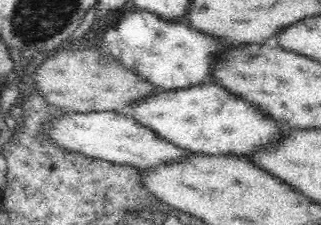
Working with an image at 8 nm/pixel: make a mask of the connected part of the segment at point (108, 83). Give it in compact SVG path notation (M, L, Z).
M64 50L60 54L51 53L50 57L44 57L44 62L40 66L36 66L33 77L35 80L34 90L42 91L44 99L48 103L68 112L110 112L116 111L124 113L130 104L134 104L140 98L146 96L154 96L158 89L156 85L142 79L138 73L134 73L132 69L124 67L120 64L120 60L112 55L108 55L102 50Z

